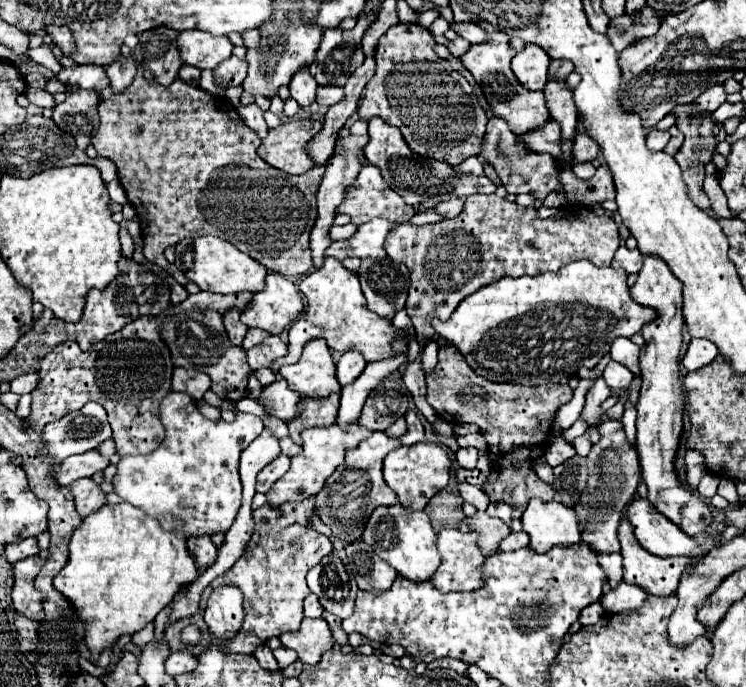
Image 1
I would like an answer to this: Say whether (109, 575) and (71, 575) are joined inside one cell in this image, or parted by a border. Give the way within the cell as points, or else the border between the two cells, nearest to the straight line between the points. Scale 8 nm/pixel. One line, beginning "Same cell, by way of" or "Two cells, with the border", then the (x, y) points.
Same cell, by way of (90, 572)

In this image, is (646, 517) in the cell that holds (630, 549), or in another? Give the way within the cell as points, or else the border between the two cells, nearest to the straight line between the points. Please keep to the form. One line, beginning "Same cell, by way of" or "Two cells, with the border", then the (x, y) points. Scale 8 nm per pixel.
Two cells, with the border (625, 516), (632, 525), (637, 541), (649, 553), (664, 558), (675, 558), (678, 556), (692, 558)

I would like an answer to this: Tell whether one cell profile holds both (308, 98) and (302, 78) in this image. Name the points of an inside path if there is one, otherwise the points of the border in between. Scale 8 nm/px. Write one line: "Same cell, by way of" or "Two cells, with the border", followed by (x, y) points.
Same cell, by way of (304, 91)

